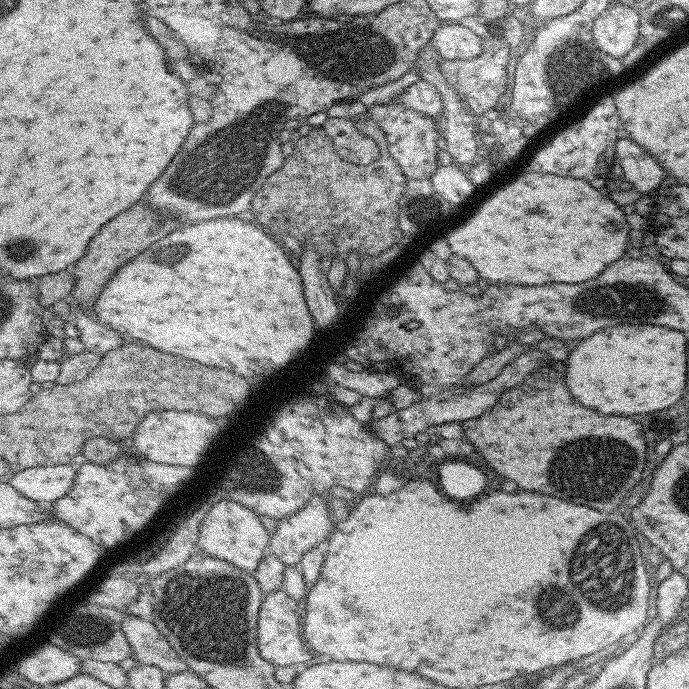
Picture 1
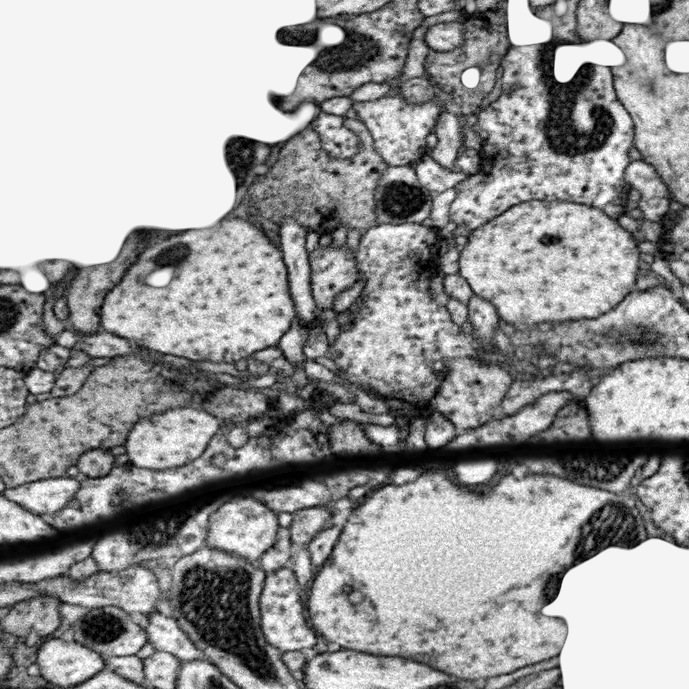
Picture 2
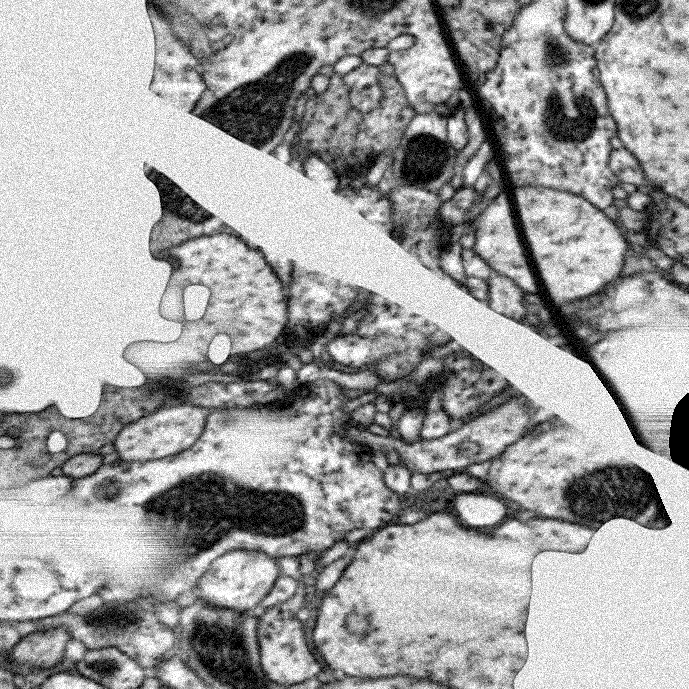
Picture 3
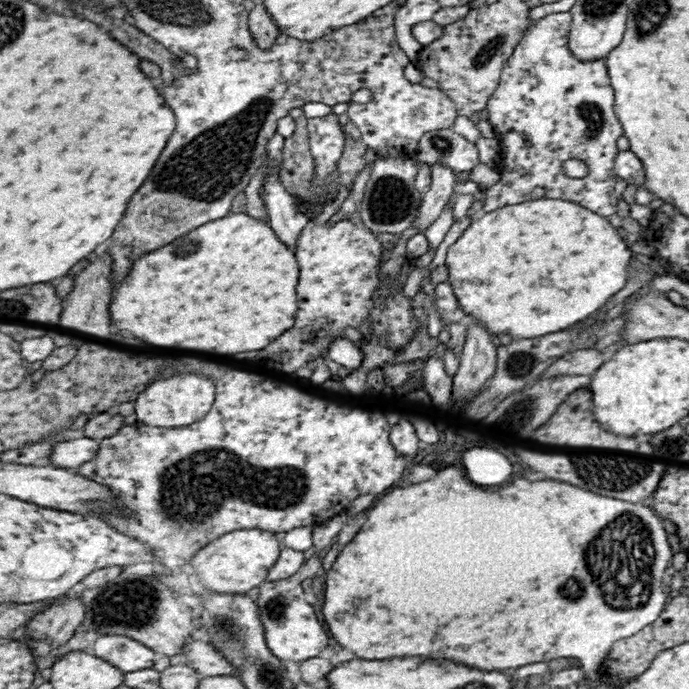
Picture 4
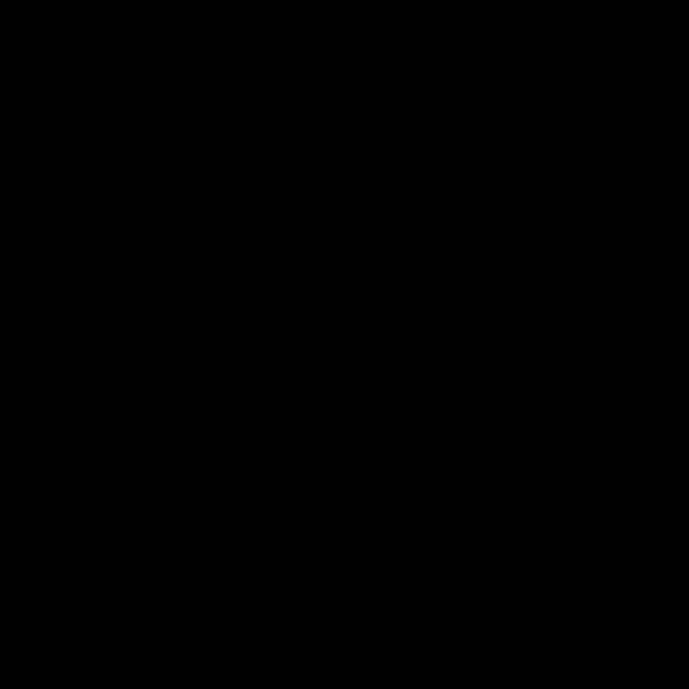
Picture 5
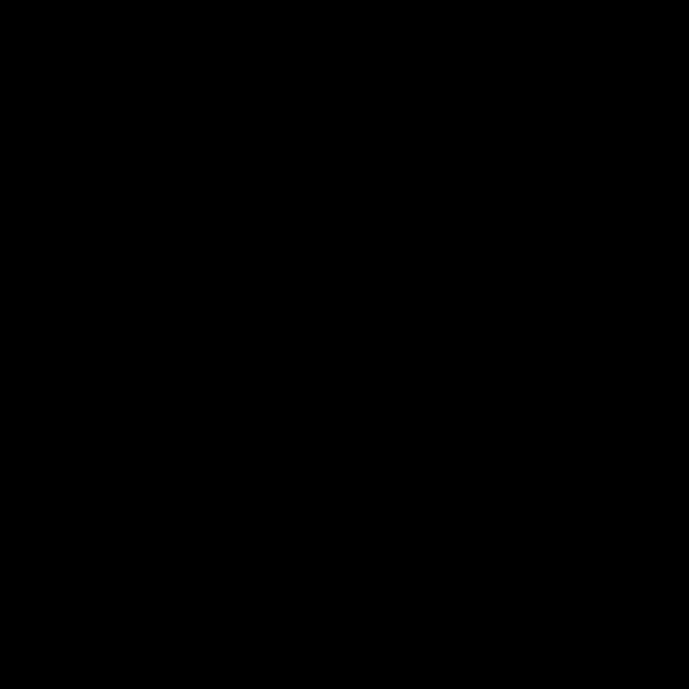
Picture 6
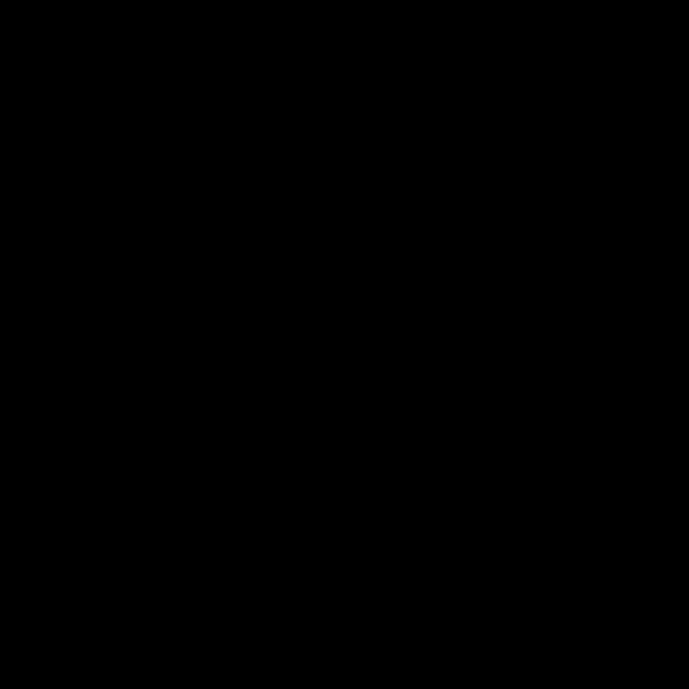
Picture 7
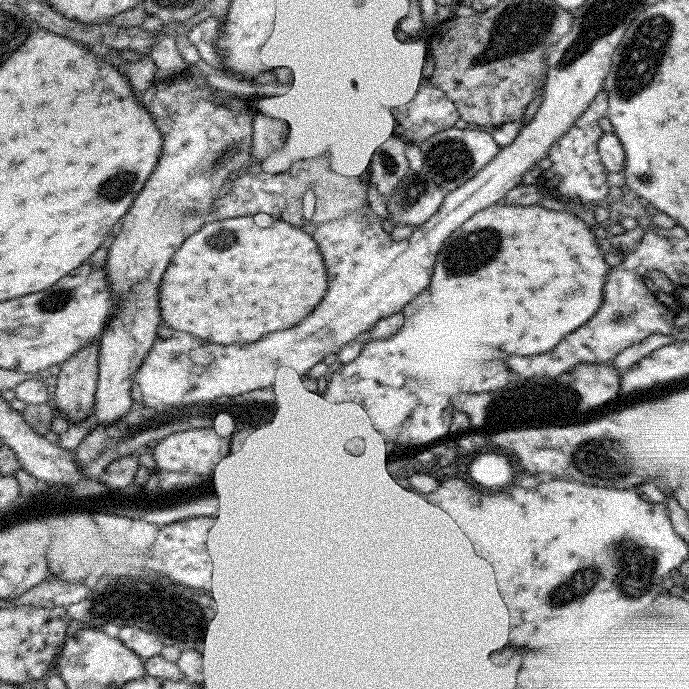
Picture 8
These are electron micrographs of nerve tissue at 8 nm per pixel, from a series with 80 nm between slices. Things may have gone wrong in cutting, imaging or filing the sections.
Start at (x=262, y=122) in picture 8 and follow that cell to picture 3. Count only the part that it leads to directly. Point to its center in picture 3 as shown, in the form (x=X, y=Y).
(x=320, y=178)

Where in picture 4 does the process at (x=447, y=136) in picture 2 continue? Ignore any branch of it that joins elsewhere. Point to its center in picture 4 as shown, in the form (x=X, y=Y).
(x=443, y=179)

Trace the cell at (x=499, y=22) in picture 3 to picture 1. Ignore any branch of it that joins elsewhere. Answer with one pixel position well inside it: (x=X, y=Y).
(x=479, y=82)

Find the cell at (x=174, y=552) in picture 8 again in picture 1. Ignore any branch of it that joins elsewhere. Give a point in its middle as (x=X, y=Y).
(x=235, y=533)

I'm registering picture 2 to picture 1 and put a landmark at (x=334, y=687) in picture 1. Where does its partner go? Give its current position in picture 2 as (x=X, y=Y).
(x=338, y=677)

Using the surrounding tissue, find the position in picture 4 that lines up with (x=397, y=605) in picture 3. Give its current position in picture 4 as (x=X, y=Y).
(x=400, y=582)

